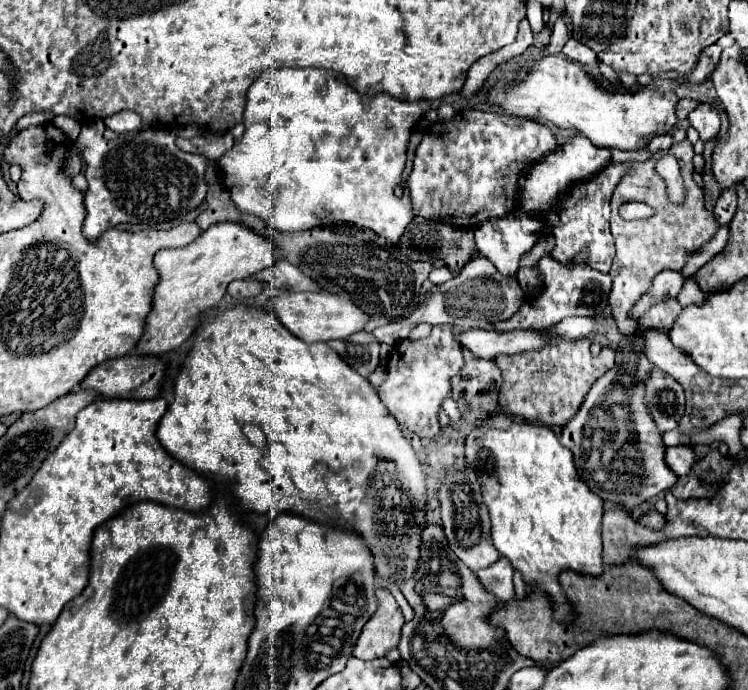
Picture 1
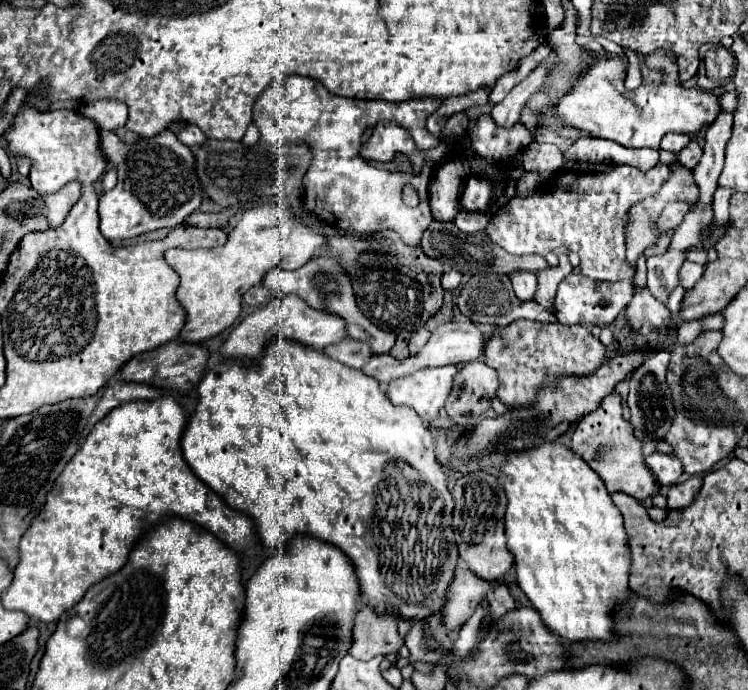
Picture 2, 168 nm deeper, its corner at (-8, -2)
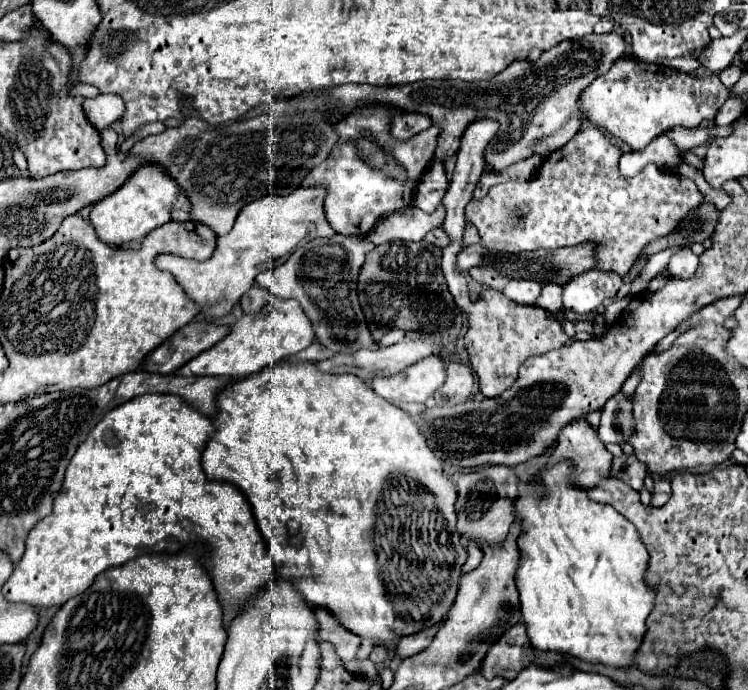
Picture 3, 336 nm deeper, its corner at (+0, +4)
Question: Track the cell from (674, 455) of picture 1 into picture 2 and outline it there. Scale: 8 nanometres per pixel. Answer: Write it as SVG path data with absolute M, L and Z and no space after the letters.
M652 453L652 455L644 457L644 463L648 463L652 475L656 475L656 483L660 483L660 487L674 485L684 475L680 461L678 459L672 459L672 455Z

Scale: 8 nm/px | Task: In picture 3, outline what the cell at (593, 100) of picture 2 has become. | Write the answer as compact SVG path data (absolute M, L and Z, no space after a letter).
M620 57L604 75L596 77L582 91L578 109L584 121L608 131L612 137L628 143L632 149L644 149L654 137L676 125L698 127L702 121L712 121L726 99L728 89L722 85L718 75L696 79L666 65Z

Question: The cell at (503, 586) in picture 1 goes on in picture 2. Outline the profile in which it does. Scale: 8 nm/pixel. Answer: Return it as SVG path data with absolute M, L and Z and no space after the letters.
M458 567L456 579L452 581L452 591L448 593L448 603L444 609L446 631L460 629L470 619L476 605L484 601L490 587L494 589L496 583L488 583L480 579L466 567Z

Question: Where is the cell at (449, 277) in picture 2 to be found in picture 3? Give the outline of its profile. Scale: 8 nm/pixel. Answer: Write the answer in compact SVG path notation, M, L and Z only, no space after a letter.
M586 127L562 149L548 155L532 181L500 183L484 199L470 201L466 219L478 229L482 245L458 253L458 271L480 265L482 249L520 253L596 243L598 267L624 277L644 245L670 235L682 217L700 205L702 195L692 179L662 171L656 165L648 165L640 175L626 179L618 173L620 155L622 151L600 129Z

